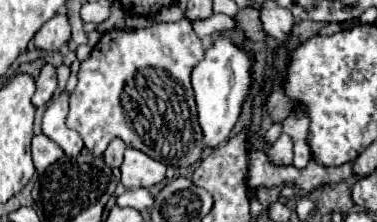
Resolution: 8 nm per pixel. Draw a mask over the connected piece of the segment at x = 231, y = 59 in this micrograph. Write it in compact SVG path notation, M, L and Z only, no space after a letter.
M219 36L211 48L205 50L205 58L193 68L191 82L197 100L199 124L203 128L203 140L207 146L215 148L229 138L253 84L253 62L253 54L239 48L231 38Z

